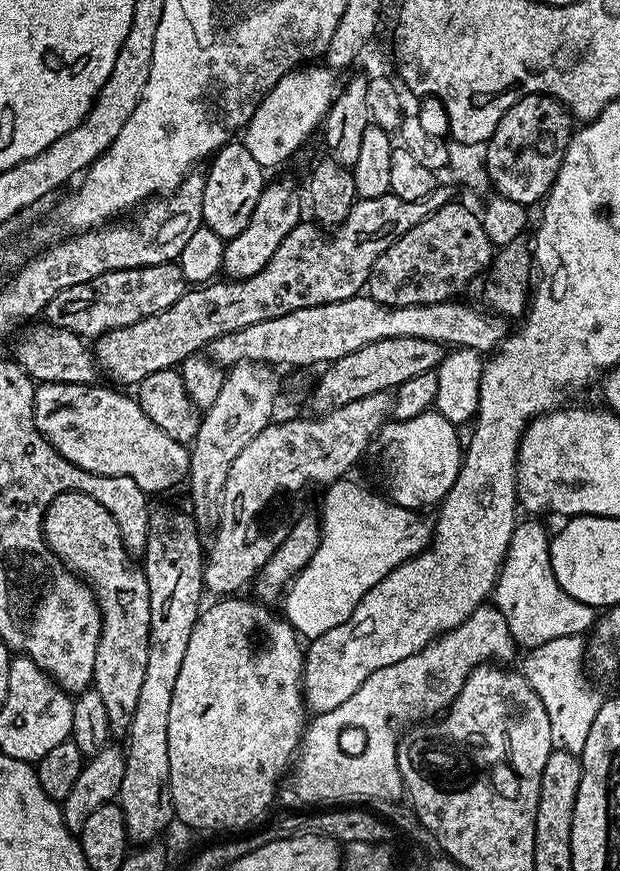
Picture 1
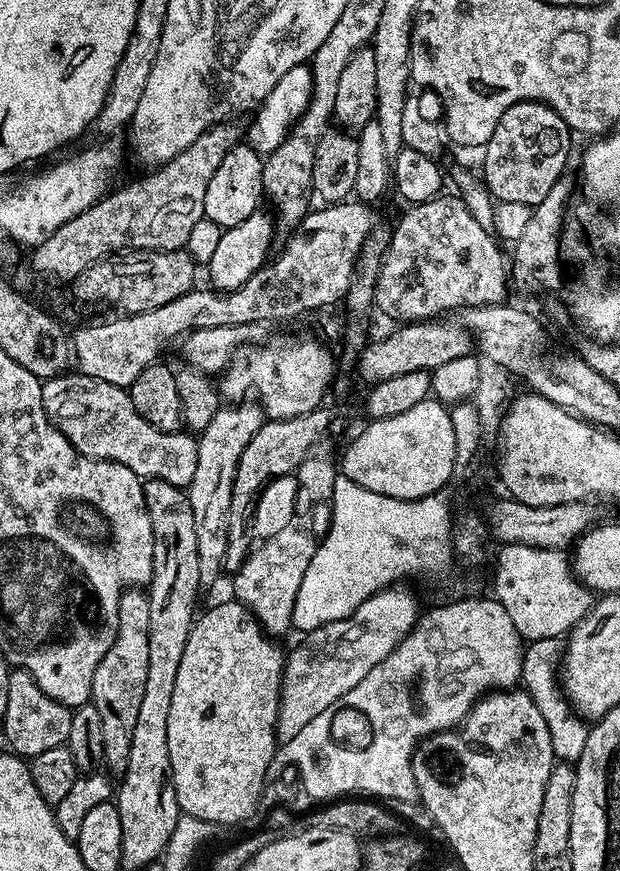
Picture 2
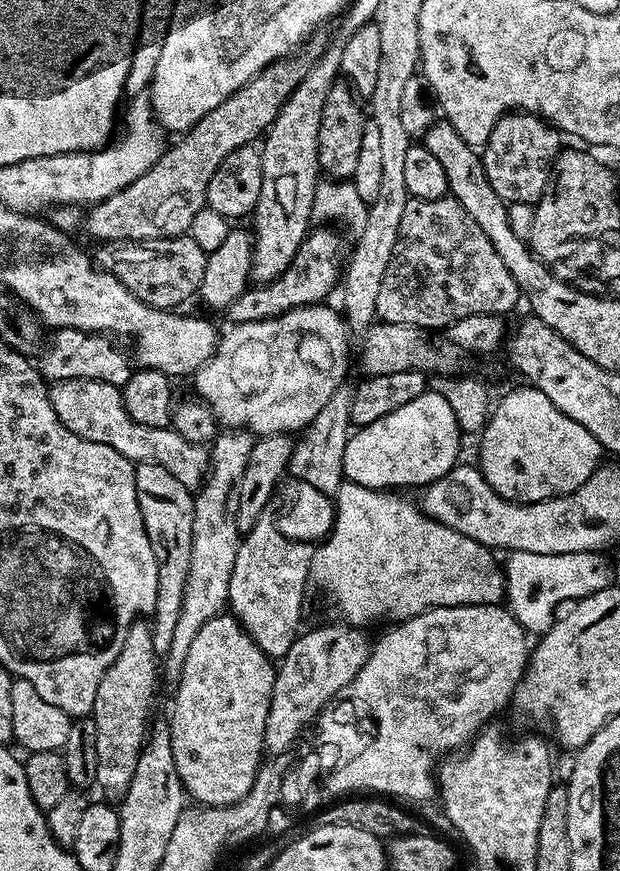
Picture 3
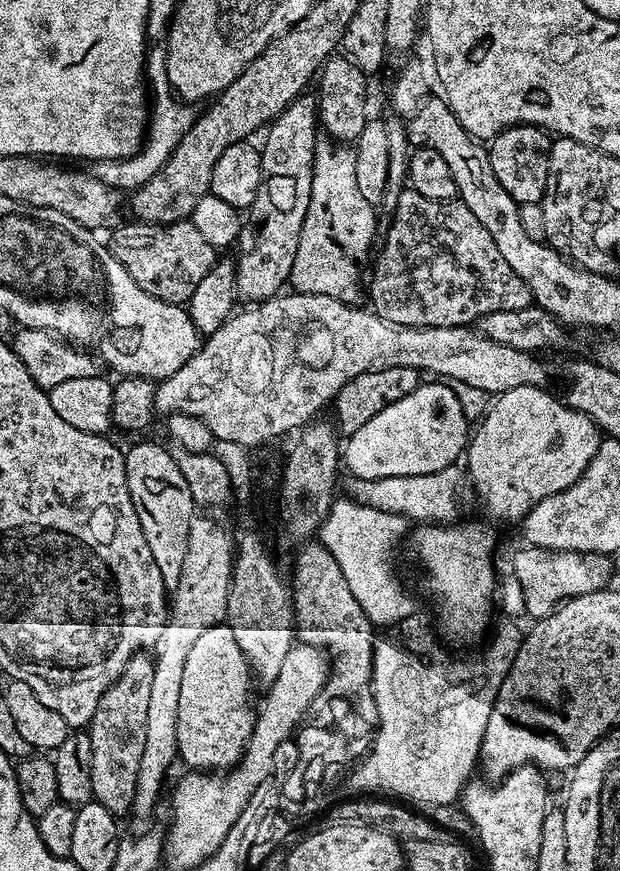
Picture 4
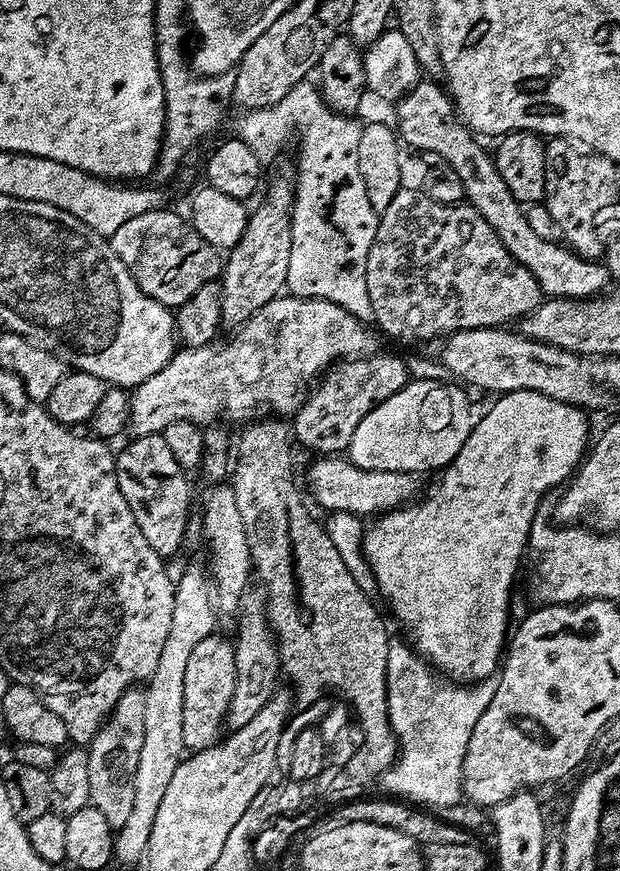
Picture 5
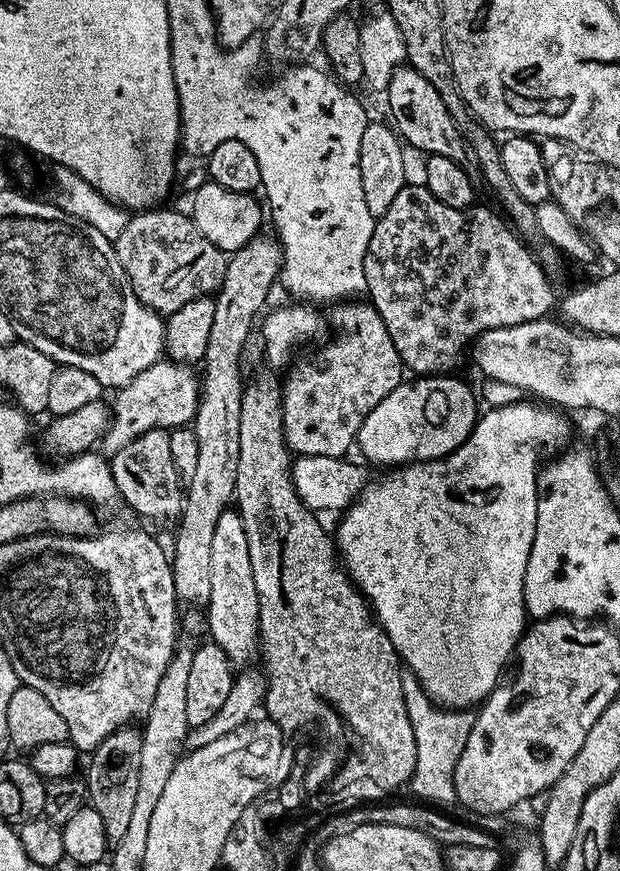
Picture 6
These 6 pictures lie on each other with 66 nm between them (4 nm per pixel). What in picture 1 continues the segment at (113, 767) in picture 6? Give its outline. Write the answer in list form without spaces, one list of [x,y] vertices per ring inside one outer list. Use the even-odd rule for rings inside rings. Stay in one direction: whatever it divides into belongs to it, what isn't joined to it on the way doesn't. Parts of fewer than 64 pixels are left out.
[[[63,492],[50,502],[44,511],[44,541],[65,566],[87,581],[96,594],[96,603],[100,606],[100,641],[94,654],[91,687],[102,694],[102,703],[106,706],[113,733],[127,733],[134,718],[134,706],[138,706],[138,690],[146,674],[146,650],[150,642],[150,586],[144,577],[143,567],[132,561],[135,559],[124,544],[118,522],[114,522],[114,514],[110,514],[102,502],[90,498],[90,494]]]

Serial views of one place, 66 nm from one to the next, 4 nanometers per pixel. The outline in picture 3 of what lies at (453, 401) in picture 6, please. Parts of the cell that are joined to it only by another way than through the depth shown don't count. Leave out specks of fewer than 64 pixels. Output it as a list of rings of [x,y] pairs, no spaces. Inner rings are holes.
[[[426,390],[385,418],[361,425],[349,437],[343,454],[344,476],[351,483],[377,490],[392,490],[398,486],[422,488],[457,464],[460,439],[462,433],[448,400]]]

